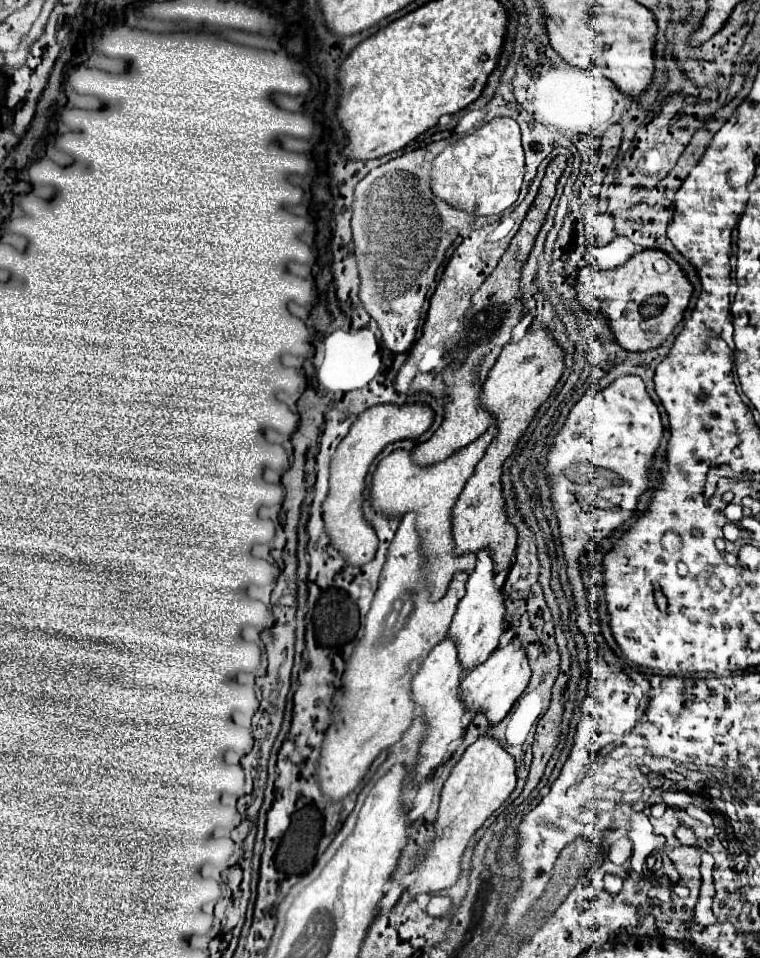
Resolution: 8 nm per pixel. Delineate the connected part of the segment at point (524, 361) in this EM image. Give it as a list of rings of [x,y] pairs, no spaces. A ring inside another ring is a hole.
[[[528,330],[526,336],[516,344],[506,344],[490,370],[482,392],[478,396],[480,406],[492,414],[496,436],[484,452],[484,458],[476,464],[474,474],[468,478],[462,494],[452,508],[452,538],[454,554],[476,554],[480,550],[490,550],[494,560],[494,574],[508,570],[516,550],[516,530],[506,522],[504,498],[502,498],[502,464],[516,448],[526,426],[534,418],[540,404],[550,396],[552,388],[562,376],[564,352],[552,340],[548,330]]]

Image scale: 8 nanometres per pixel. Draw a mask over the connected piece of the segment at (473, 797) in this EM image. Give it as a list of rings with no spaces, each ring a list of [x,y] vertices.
[[[478,738],[452,768],[444,788],[440,792],[440,806],[436,812],[434,840],[430,842],[424,854],[416,854],[414,868],[416,876],[410,884],[404,884],[402,892],[410,898],[420,894],[438,892],[442,888],[450,888],[460,874],[460,856],[466,850],[472,834],[484,824],[484,820],[510,796],[516,786],[516,766],[514,758],[492,738]]]

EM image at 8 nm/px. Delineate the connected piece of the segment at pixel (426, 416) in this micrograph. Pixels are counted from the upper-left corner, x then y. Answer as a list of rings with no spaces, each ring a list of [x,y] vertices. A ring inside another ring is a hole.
[[[426,404],[372,406],[354,420],[354,424],[350,426],[350,432],[338,444],[330,460],[330,488],[322,504],[322,520],[324,520],[326,534],[330,536],[330,544],[346,558],[348,564],[362,566],[370,562],[378,546],[378,538],[374,536],[372,526],[364,520],[364,514],[362,514],[362,492],[364,492],[368,466],[388,444],[398,440],[414,440],[422,436],[430,428],[432,418],[434,414]]]

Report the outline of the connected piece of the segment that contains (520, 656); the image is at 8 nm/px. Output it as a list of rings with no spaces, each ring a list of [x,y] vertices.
[[[512,640],[506,648],[494,650],[484,664],[476,666],[462,678],[460,696],[466,704],[466,710],[482,712],[488,718],[488,724],[498,724],[510,712],[514,702],[520,698],[528,680],[530,680],[530,664],[526,660],[526,650],[518,644],[518,640]]]

